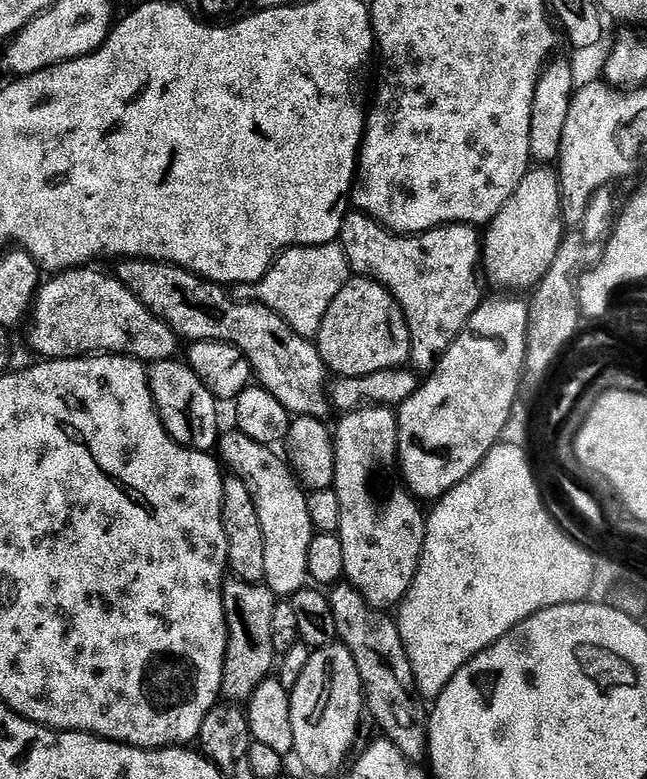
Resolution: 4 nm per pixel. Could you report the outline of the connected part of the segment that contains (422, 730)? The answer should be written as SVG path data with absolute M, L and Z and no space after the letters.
M347 582L335 585L331 589L330 599L334 610L334 622L336 623L336 634L339 643L348 648L350 654L354 654L354 662L358 666L358 674L364 683L367 711L370 716L376 719L377 726L388 735L385 737L394 746L398 746L398 750L402 750L402 754L407 760L410 762L423 761L428 754L428 718L430 708L429 705L424 705L427 704L425 697L414 694L416 692L416 675L412 669L410 658L406 654L406 646L402 642L399 623L393 617L392 620L388 617L391 615L369 606L366 598L362 598L360 591Z

